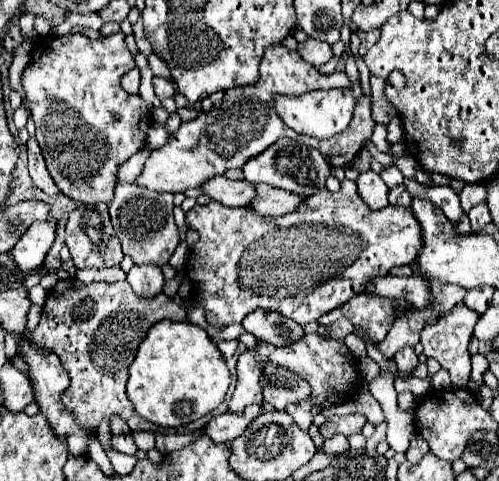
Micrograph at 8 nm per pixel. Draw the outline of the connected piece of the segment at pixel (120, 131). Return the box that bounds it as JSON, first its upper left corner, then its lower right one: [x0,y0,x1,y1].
[22,32,152,202]

